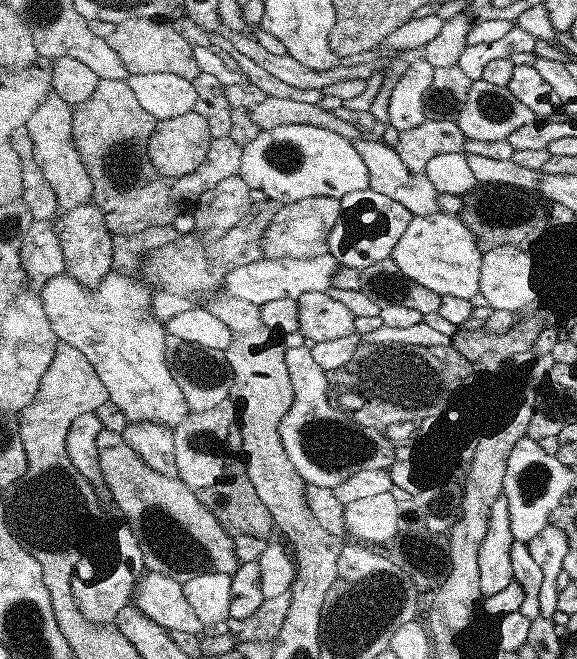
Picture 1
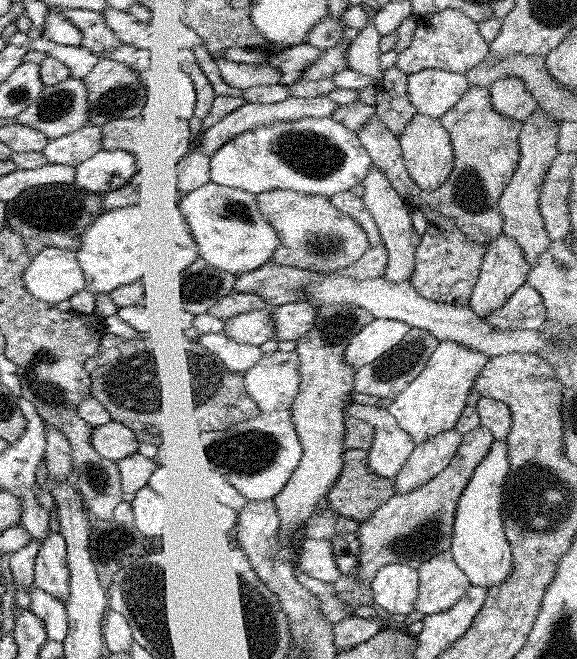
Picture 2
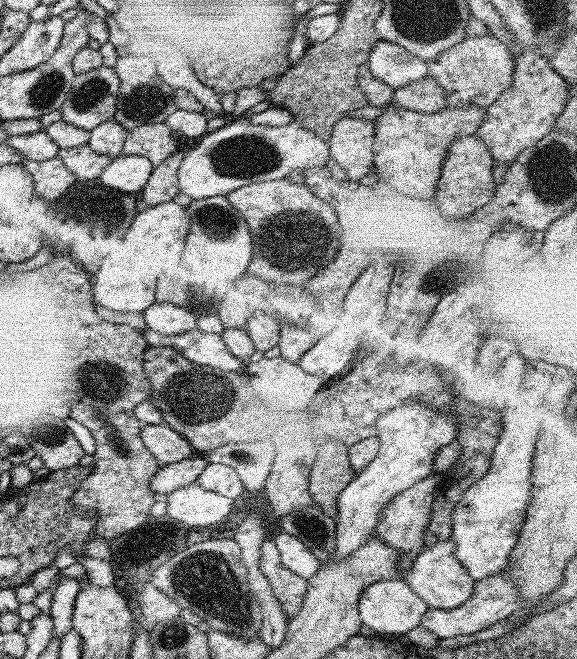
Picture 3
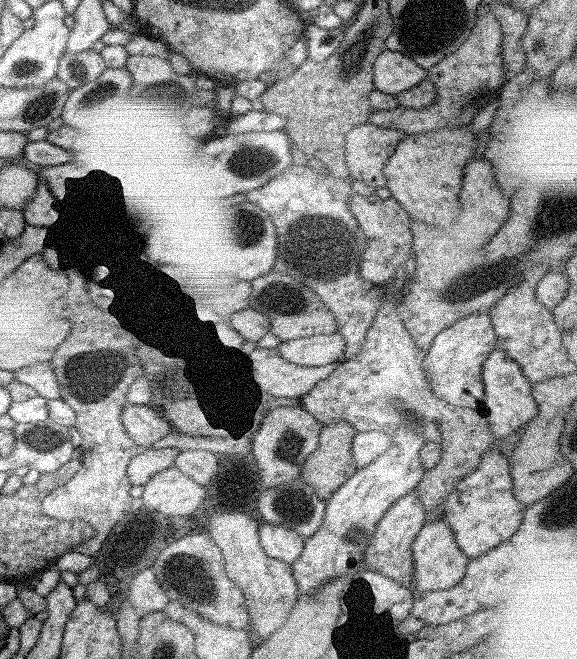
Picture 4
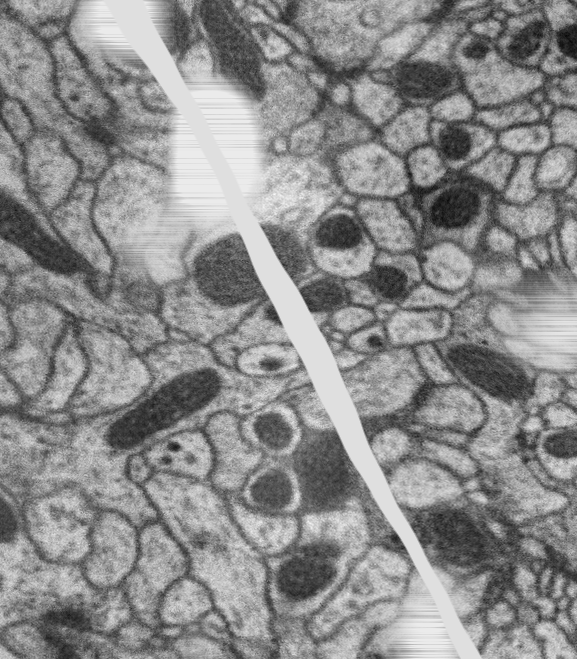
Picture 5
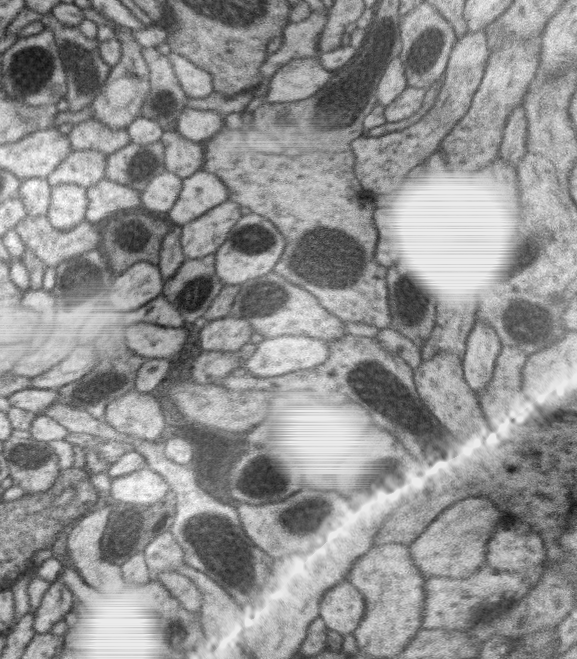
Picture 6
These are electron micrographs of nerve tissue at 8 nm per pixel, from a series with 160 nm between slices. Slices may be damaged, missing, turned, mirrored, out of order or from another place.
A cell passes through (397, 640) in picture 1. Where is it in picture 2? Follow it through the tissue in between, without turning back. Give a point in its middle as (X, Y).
(119, 634)

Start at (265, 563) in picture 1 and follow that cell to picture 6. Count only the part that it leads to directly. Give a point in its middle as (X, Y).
(298, 521)

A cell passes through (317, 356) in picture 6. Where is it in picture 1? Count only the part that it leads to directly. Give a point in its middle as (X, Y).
(197, 326)

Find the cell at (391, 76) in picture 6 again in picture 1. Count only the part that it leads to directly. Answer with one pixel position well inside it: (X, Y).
(166, 95)

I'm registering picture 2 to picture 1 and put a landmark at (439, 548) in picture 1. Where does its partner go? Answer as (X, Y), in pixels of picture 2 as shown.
(103, 543)

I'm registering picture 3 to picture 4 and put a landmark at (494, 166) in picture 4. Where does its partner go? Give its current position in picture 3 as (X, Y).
(484, 158)

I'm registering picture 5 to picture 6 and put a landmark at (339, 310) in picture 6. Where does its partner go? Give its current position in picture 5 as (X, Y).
(222, 327)

